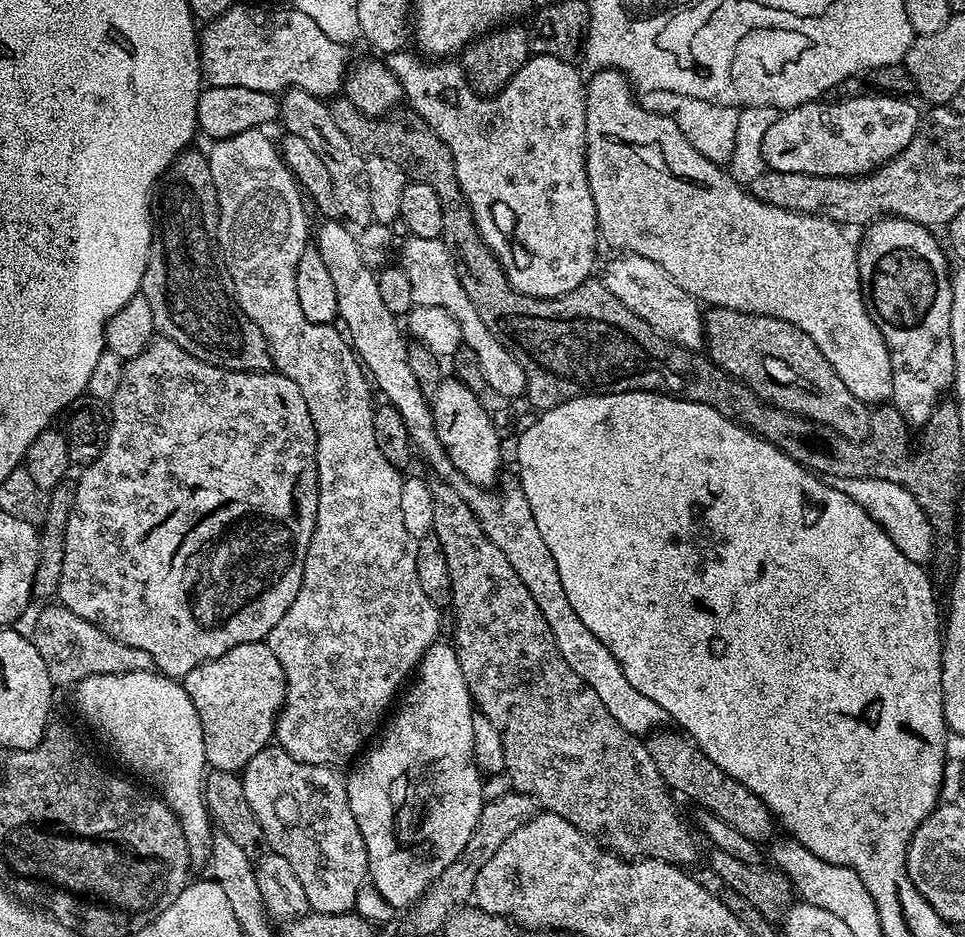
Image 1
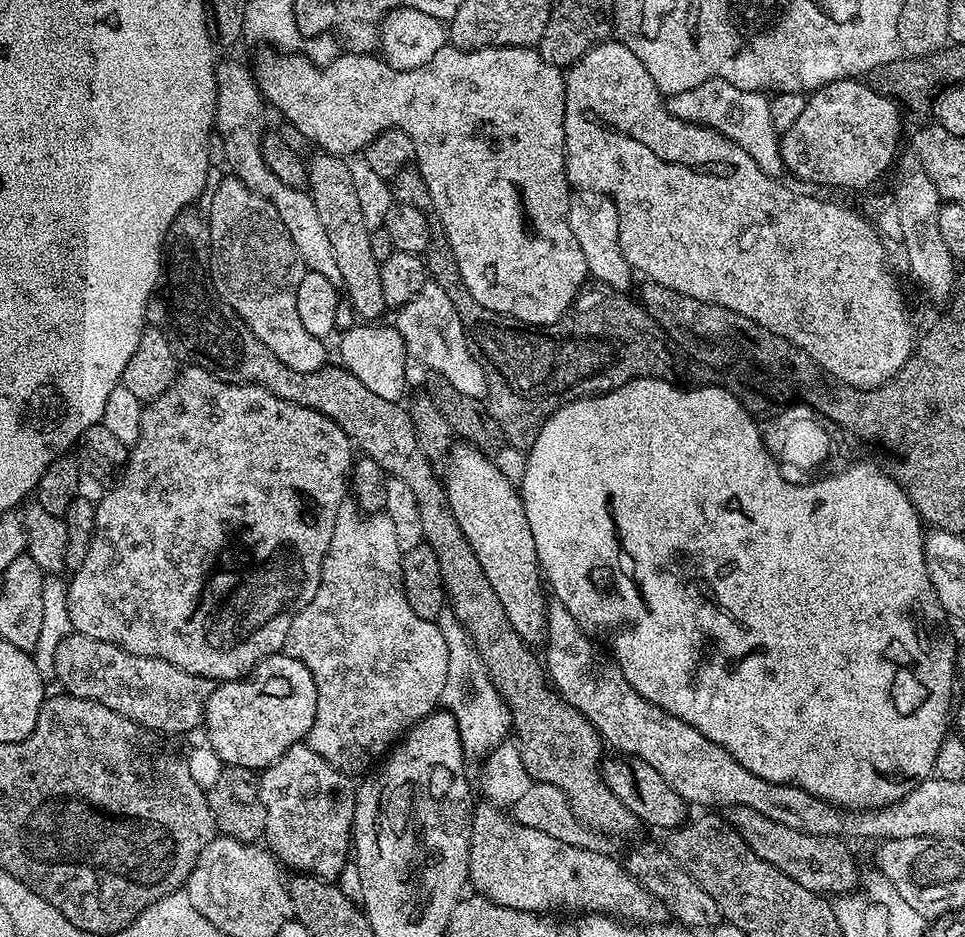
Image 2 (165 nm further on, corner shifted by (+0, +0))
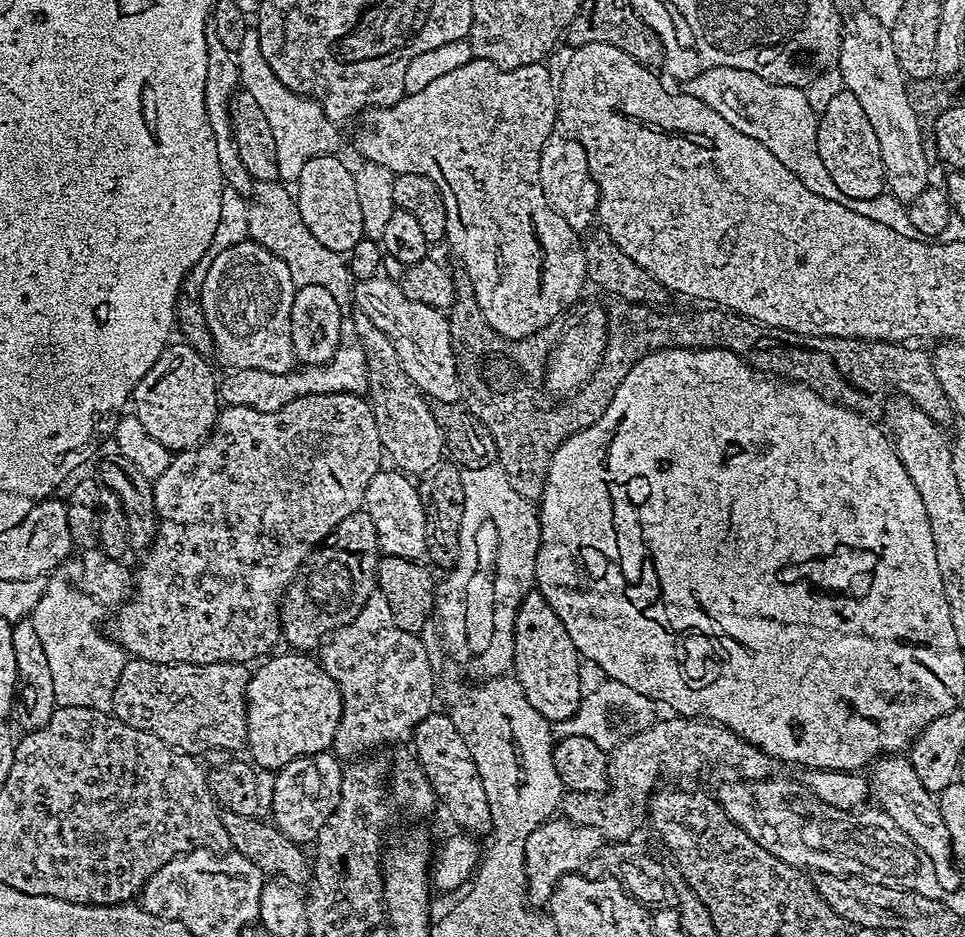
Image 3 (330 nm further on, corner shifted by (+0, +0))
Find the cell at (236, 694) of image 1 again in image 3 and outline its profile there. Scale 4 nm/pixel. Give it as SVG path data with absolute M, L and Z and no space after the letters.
M296 650L275 656L265 659L259 665L261 668L248 677L246 752L251 763L260 770L279 770L294 762L294 758L329 751L344 709L342 694L319 659L312 657L311 660L308 657L311 655Z

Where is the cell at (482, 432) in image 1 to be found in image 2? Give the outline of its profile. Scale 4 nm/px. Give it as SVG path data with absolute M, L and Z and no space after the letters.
M453 443L446 457L447 464L446 487L450 510L466 542L470 542L470 550L474 550L474 558L478 558L478 566L482 566L482 574L486 574L490 586L494 586L494 594L498 594L498 600L502 602L502 610L506 610L506 618L510 618L510 626L514 626L516 633L529 646L536 646L536 643L539 645L548 627L548 604L546 599L544 600L546 584L542 579L538 562L538 550L534 546L534 534L530 534L530 522L526 519L526 510L517 485L505 478L489 453L480 451L474 444Z

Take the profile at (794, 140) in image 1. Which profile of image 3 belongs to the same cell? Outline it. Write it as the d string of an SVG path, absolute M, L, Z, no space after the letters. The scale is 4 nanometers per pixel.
M842 91L826 106L826 110L819 113L816 126L816 141L818 142L818 154L834 182L838 186L841 197L856 196L860 200L869 200L881 195L885 191L884 167L882 166L882 154L878 150L878 137L874 135L874 126L870 126L870 118L866 118L866 110L862 110L858 98L850 91Z

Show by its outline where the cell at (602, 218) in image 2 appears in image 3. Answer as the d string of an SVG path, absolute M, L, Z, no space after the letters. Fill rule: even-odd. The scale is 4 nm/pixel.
M567 134L552 135L546 142L544 153L540 155L538 178L550 206L575 232L587 233L593 227L591 224L597 223L600 201L597 193L593 191L594 181L588 170L586 150L577 140ZM590 190L592 192L588 192Z

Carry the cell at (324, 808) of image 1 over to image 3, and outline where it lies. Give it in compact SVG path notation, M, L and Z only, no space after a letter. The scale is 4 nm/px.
M331 751L319 752L313 756L294 758L294 762L279 769L275 776L276 781L272 784L271 819L282 830L282 834L286 834L286 838L295 844L311 845L338 806L344 777L341 761Z

